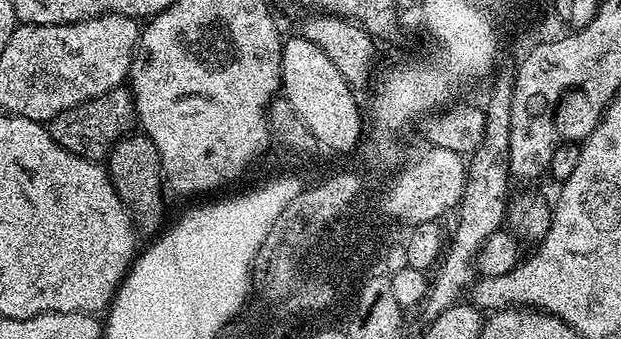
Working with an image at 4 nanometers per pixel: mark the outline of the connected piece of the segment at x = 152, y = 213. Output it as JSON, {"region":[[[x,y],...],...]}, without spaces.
{"region":[[[134,132],[122,138],[108,155],[108,173],[120,200],[126,205],[126,209],[130,211],[134,219],[137,233],[142,236],[161,235],[167,225],[166,202],[162,199],[164,175],[160,152],[156,144],[152,144],[152,140],[142,132]]]}

